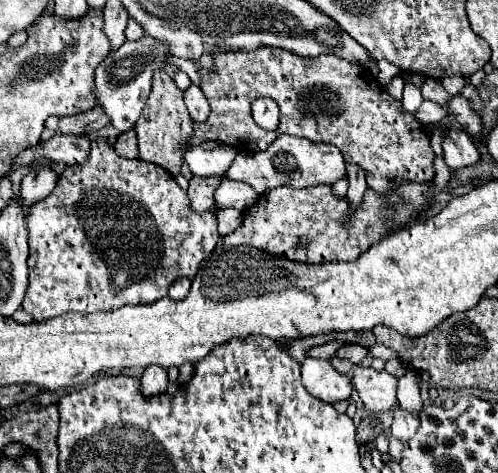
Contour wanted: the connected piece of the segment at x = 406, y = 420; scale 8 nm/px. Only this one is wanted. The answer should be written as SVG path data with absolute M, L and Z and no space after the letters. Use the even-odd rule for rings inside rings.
M395 409L393 411L393 425L391 425L391 435L401 439L401 441L409 441L419 427L419 415L417 413L409 413L405 409Z

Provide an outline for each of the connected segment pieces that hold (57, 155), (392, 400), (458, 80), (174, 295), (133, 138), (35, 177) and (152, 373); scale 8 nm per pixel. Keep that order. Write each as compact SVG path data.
M55 135L47 143L31 147L29 151L21 151L13 169L29 165L35 157L41 155L65 165L85 163L85 159L89 159L89 147L91 147L91 139L87 135Z
M335 355L329 359L329 363L335 367L335 371L351 379L353 389L359 393L365 409L369 409L371 413L389 411L397 403L397 379L387 371L361 367L349 363L347 359L337 359Z
M451 75L451 77L445 77L445 79L441 81L441 85L447 89L449 95L457 95L457 93L463 89L465 81L463 81L461 75Z
M179 279L179 281L175 281L175 283L169 287L169 297L171 297L173 301L185 299L187 293L189 293L189 285L191 285L189 279Z
M129 129L127 133L121 133L115 143L115 153L123 159L137 159L137 133Z
M45 165L33 167L21 183L23 205L31 207L35 201L45 199L47 195L51 195L57 183L59 183L59 173L53 167L45 167Z
M147 367L141 375L141 389L145 395L157 395L167 389L167 369L165 367Z

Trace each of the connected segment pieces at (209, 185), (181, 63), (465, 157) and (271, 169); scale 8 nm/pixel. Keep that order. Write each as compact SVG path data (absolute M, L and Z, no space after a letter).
M193 177L189 181L189 197L195 211L213 211L217 213L215 205L215 191L221 183L221 177Z
M176 56L169 57L169 62L176 65L181 71L185 72L193 83L199 85L200 79L197 73L197 66L194 62Z
M449 129L449 135L445 135L441 145L443 145L443 159L451 171L475 165L481 159L477 147L463 131Z
M281 135L277 137L265 151L259 153L239 153L225 173L227 179L245 181L259 195L277 187L293 187L293 189L307 189L315 185L333 185L341 177L345 177L345 161L341 151L329 143L313 143L309 139Z

